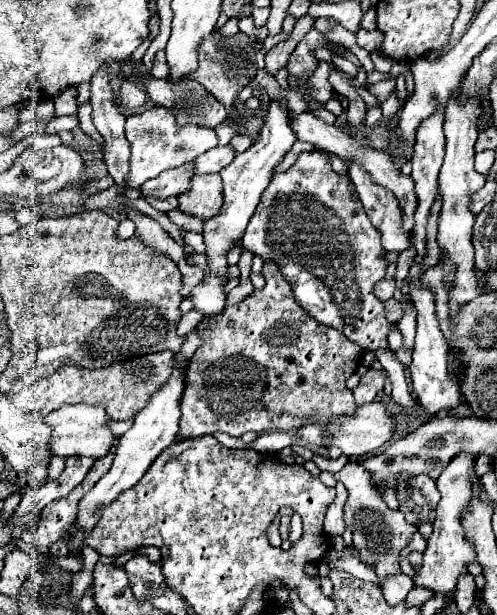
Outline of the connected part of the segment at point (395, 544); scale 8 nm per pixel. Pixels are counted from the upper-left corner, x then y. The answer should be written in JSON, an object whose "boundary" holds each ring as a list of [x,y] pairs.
{"boundary":[[[348,461],[346,467],[336,473],[336,479],[344,481],[344,485],[348,489],[348,503],[344,507],[344,511],[346,511],[344,521],[346,521],[346,527],[354,535],[352,545],[360,553],[360,561],[370,565],[370,567],[374,565],[374,573],[382,583],[392,575],[400,575],[400,565],[398,565],[400,553],[404,547],[410,545],[412,535],[418,531],[418,527],[406,523],[406,519],[400,511],[388,509],[382,495],[372,487],[370,473],[366,469],[362,469],[362,465],[358,465],[356,461]]]}

